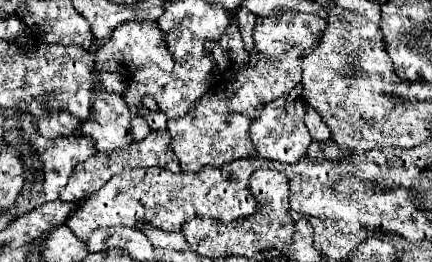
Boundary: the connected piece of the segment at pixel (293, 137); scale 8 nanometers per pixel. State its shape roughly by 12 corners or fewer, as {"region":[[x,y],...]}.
{"region":[[303,86],[251,122],[261,158],[295,164],[313,140]]}

